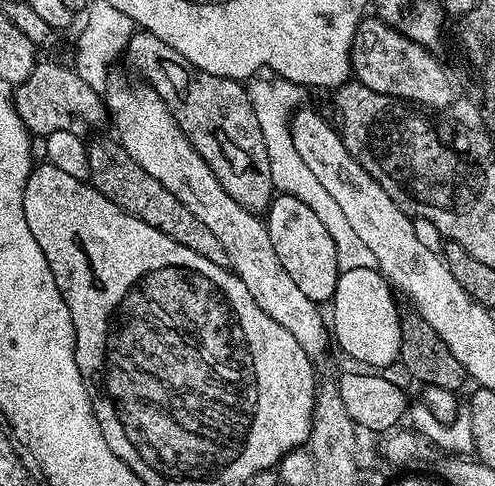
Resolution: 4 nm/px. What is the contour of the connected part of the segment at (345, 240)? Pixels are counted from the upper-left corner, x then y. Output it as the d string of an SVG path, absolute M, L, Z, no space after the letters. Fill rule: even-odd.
M277 76L262 77L255 77L249 83L248 89L252 108L256 108L256 120L260 120L260 132L264 136L264 144L268 148L268 160L277 193L296 196L296 200L304 200L304 204L308 204L308 208L316 212L324 228L328 228L328 236L332 236L336 244L339 271L348 268L377 267L378 261L376 256L372 256L372 248L368 248L368 244L364 244L364 240L360 240L358 233L348 225L340 204L336 204L336 199L325 190L324 184L320 184L320 180L316 180L316 175L308 168L308 164L304 164L304 160L300 158L300 152L296 152L294 137L290 134L290 124L292 115L303 105L303 87Z

